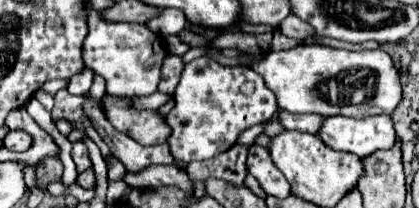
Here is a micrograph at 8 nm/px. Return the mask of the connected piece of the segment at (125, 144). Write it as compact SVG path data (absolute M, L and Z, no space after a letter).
M89 99L87 105L85 105L85 113L91 117L93 127L99 131L101 139L109 145L111 155L115 159L119 159L129 173L139 173L139 171L143 171L151 165L171 165L173 163L173 157L169 155L169 145L167 143L145 147L145 145L139 145L137 141L121 135L105 119L97 101Z

